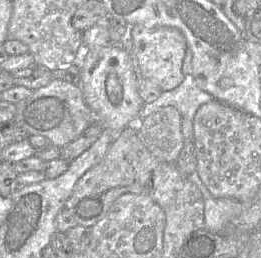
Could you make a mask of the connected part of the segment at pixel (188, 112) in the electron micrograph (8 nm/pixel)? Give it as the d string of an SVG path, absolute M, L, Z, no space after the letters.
M187 47L182 65L183 81L170 91L162 92L152 103L146 103L140 111L140 118L146 117L156 110L172 106L176 108L181 117L193 122L200 106L214 100L214 97L200 89L193 77L192 51Z

